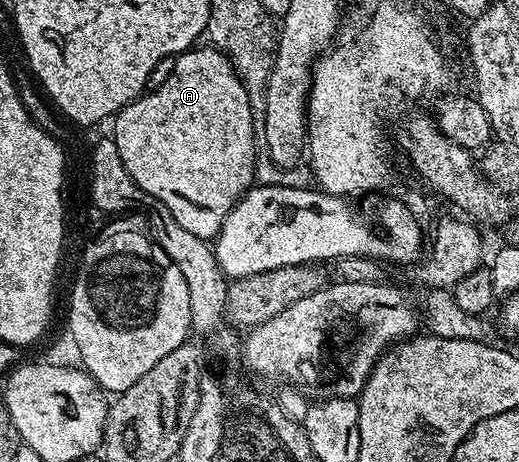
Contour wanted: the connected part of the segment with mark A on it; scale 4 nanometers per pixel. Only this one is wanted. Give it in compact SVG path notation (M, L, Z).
M211 45L193 46L175 56L172 72L161 81L160 87L128 103L114 117L114 138L122 165L143 191L150 193L166 209L182 229L199 239L215 240L226 217L242 196L253 186L256 174L258 131L254 129L250 101L243 82L236 74L232 61Z

